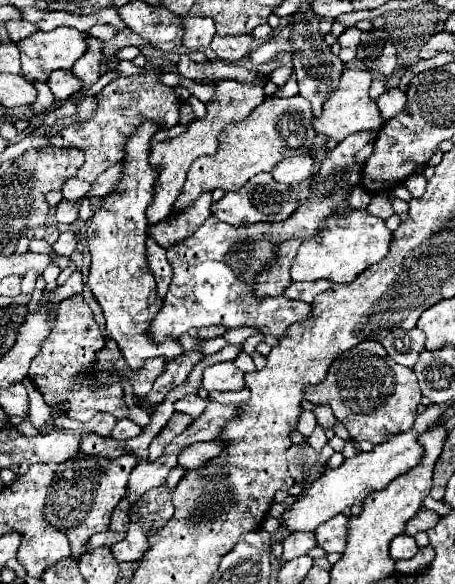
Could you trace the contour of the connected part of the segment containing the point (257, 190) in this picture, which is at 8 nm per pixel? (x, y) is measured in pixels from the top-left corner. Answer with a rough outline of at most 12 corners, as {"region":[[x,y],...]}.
{"region":[[259,173],[211,205],[229,225],[283,221],[291,187]]}

